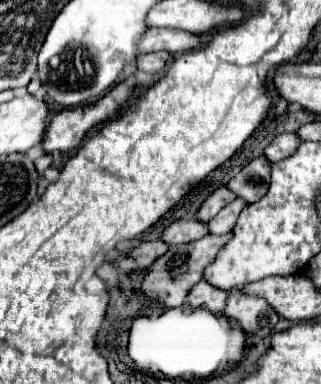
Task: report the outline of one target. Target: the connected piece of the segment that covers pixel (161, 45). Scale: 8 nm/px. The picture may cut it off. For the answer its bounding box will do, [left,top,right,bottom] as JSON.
[138,28,200,56]

